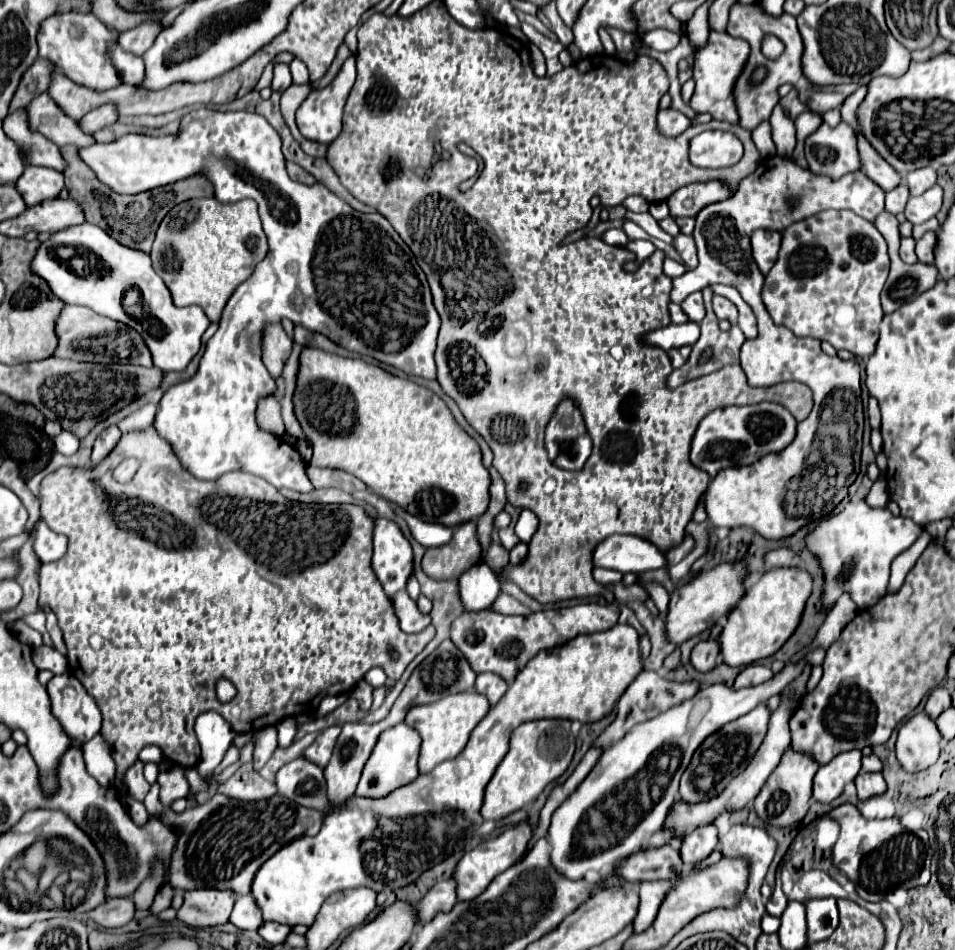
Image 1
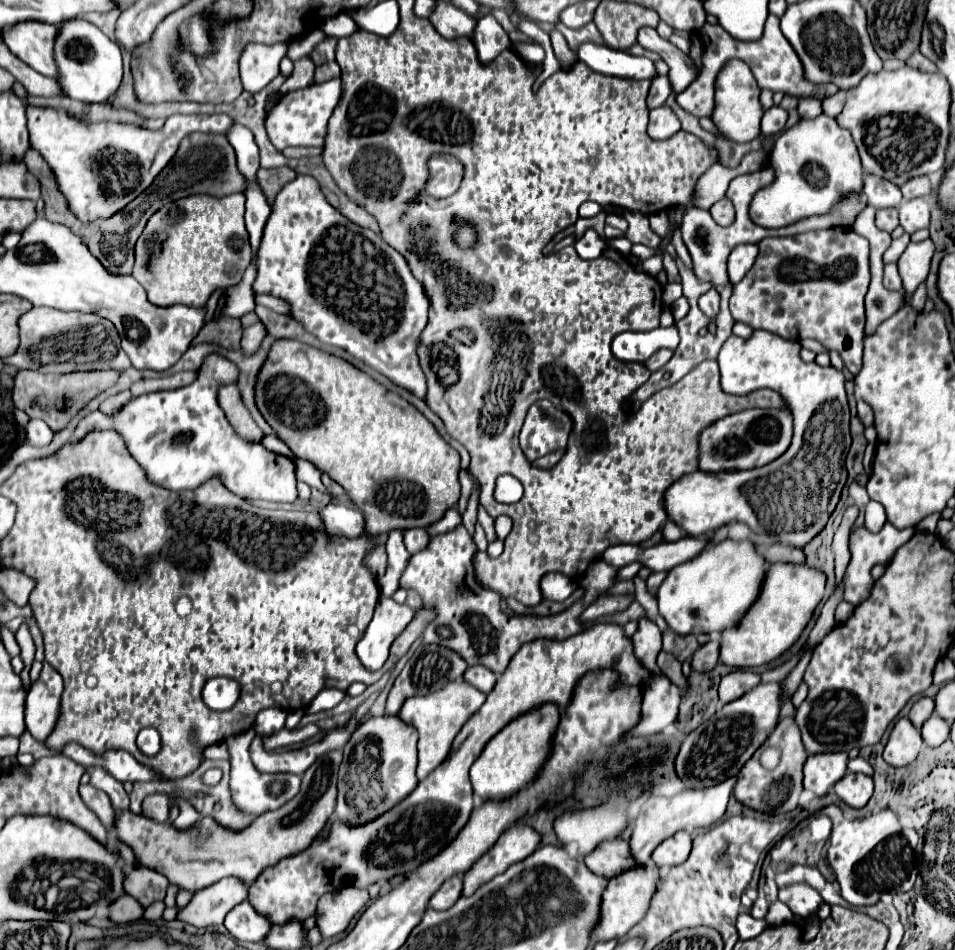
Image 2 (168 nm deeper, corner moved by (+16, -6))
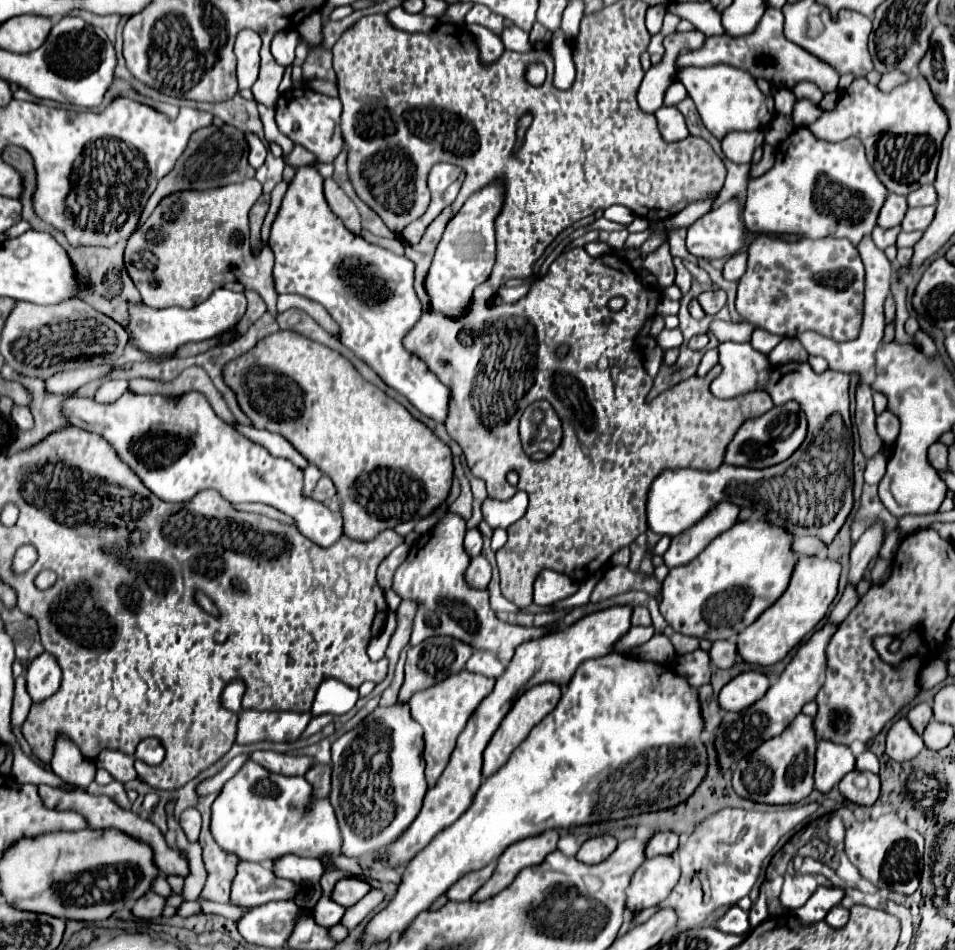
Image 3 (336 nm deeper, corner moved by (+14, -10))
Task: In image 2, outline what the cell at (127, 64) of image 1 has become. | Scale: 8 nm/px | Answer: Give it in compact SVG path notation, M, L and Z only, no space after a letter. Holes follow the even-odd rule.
M76 18L76 20L66 20L62 26L58 26L60 32L56 34L56 66L60 68L60 76L56 78L56 82L60 84L60 88L64 88L64 96L70 96L74 100L80 102L104 102L108 100L120 86L122 80L122 56L120 56L120 48L116 42L112 42L96 24Z

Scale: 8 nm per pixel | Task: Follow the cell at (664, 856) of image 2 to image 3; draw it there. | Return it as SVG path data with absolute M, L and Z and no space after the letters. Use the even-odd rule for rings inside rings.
M658 832L652 840L650 840L650 844L648 844L648 848L646 848L646 856L648 858L654 858L654 856L672 856L676 850L678 850L678 834L674 834L674 832Z

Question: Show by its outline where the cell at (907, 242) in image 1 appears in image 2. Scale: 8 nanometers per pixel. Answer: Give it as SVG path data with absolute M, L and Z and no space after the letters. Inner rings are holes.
M886 264L886 268L884 268L884 286L888 290L902 290L902 278L898 274L896 264Z

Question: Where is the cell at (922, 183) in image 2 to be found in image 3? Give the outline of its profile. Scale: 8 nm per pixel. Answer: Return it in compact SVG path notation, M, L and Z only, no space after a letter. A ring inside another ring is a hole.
M930 184L920 186L918 190L908 194L908 206L930 206L930 204L936 204L936 190Z

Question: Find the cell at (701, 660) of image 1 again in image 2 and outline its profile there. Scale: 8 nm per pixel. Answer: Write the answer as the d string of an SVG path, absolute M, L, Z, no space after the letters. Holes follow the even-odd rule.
M708 642L700 646L692 656L692 668L698 672L708 672L720 662L720 642Z

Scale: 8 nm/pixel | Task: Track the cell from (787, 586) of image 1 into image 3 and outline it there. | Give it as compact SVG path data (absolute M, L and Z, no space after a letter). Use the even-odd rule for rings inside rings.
M802 556L794 566L786 592L774 602L772 608L762 612L762 616L754 624L750 624L750 628L738 634L736 640L738 656L748 664L760 666L772 666L780 662L826 616L828 606L832 604L838 592L838 578L840 578L838 562L828 558L820 560L816 556Z

